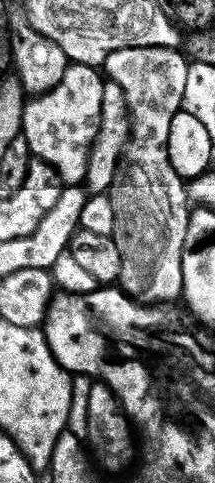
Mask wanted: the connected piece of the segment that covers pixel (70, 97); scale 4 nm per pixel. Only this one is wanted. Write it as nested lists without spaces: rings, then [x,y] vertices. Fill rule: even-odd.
[[[74,63],[51,93],[27,100],[21,131],[25,148],[52,166],[63,186],[78,187],[86,181],[90,151],[101,130],[105,85],[103,74],[95,66]]]

